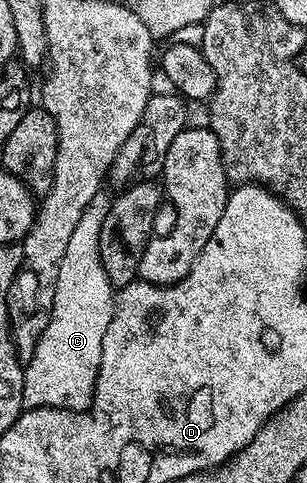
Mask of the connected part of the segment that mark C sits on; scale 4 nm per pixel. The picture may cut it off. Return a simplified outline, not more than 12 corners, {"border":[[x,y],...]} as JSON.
{"border":[[88,202],[50,320],[22,374],[27,409],[93,405],[116,289],[111,202]]}

